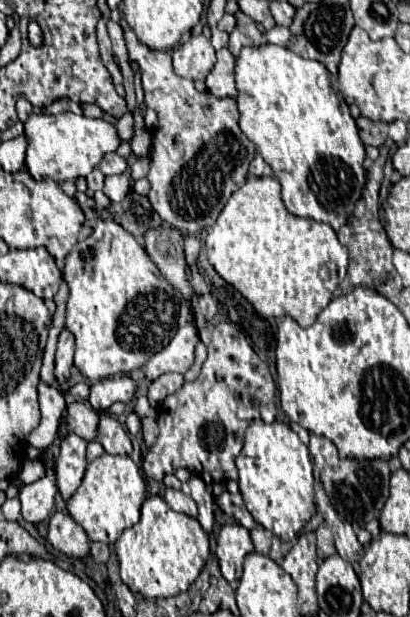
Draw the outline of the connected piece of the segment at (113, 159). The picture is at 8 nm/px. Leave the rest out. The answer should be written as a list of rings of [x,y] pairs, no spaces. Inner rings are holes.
[[[110,152],[110,154],[106,154],[104,158],[102,158],[102,162],[100,162],[100,172],[102,174],[122,174],[122,172],[126,172],[126,160],[124,158],[120,158],[116,152]]]

